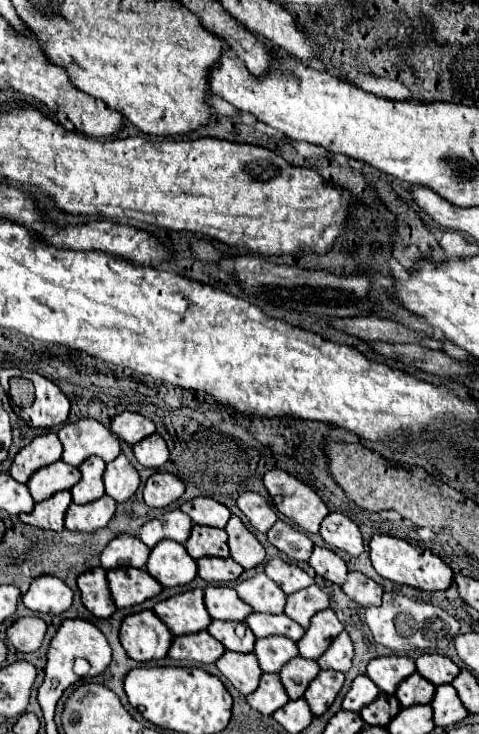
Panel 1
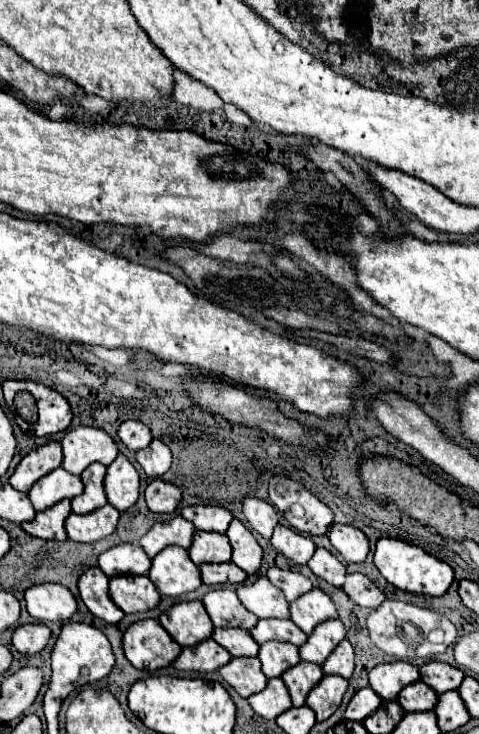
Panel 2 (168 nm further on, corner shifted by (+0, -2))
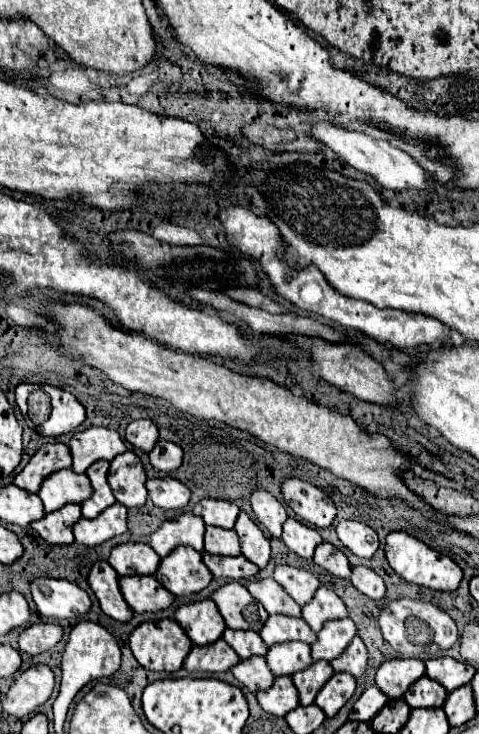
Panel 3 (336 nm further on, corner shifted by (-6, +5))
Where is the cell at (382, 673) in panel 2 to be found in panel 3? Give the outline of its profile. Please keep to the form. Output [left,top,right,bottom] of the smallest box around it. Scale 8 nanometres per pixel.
[375,660,423,700]

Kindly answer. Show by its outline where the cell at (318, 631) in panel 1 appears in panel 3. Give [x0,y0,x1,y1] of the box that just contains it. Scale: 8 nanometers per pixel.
[311,618,357,660]

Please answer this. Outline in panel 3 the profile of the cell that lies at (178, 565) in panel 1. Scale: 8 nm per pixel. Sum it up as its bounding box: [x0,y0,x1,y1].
[155,546,211,596]

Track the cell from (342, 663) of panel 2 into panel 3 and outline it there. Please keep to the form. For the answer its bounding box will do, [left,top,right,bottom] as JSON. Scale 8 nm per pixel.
[331,636,367,676]

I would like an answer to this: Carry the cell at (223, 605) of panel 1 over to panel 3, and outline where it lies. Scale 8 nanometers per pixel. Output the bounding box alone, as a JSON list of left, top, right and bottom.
[211,582,269,632]

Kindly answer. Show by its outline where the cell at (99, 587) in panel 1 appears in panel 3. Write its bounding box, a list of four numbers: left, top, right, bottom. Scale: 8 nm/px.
[87,560,133,622]

